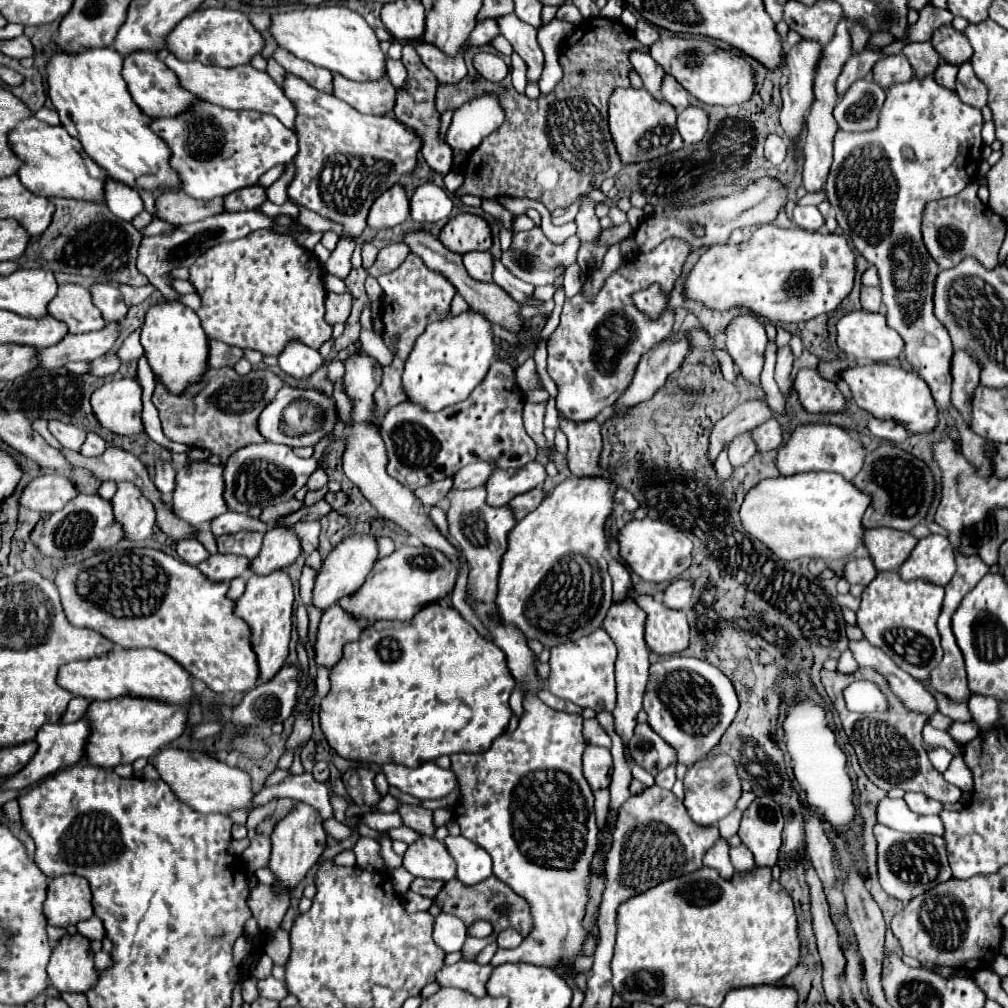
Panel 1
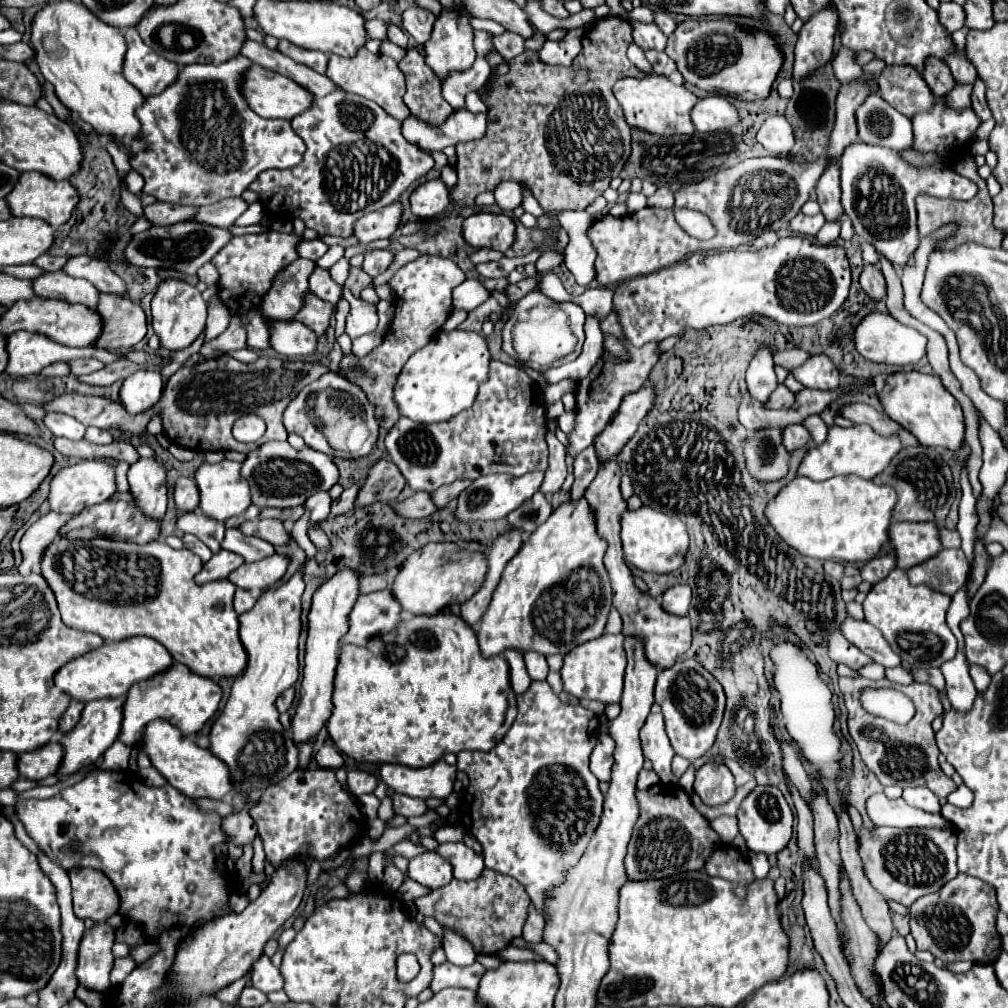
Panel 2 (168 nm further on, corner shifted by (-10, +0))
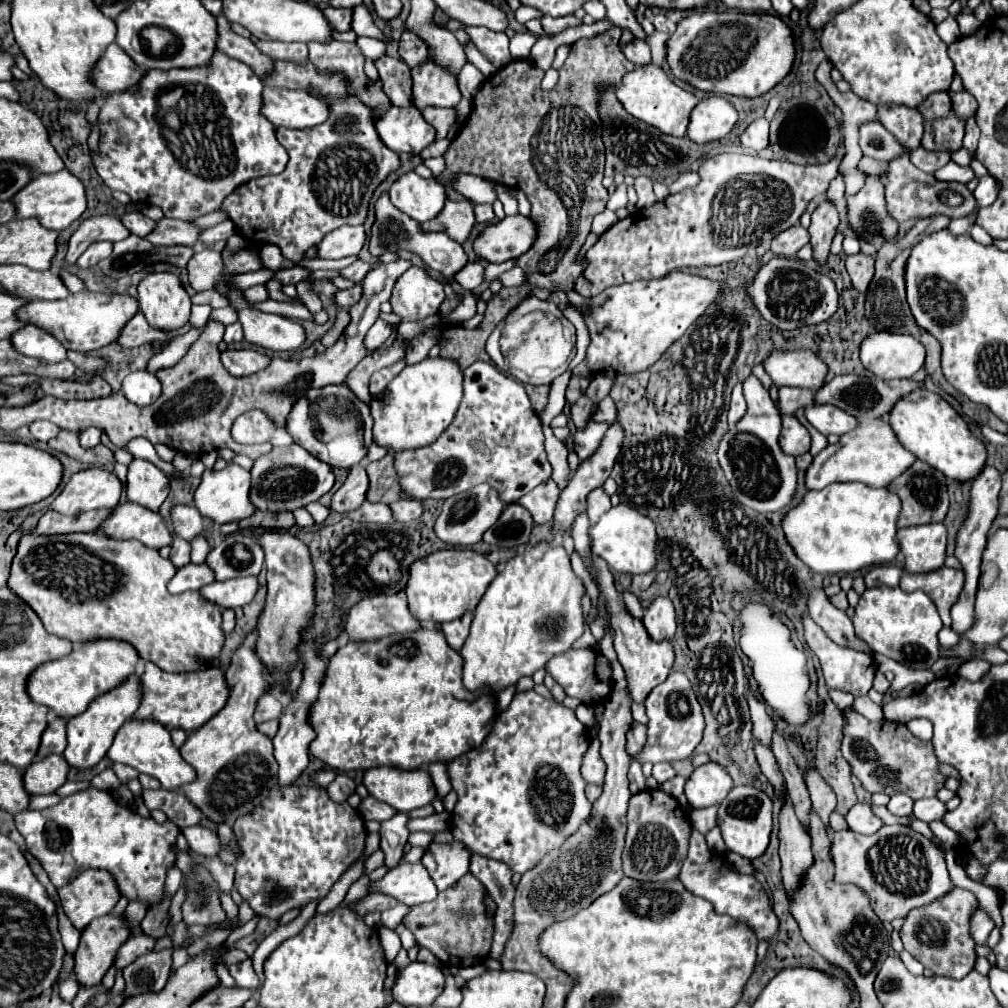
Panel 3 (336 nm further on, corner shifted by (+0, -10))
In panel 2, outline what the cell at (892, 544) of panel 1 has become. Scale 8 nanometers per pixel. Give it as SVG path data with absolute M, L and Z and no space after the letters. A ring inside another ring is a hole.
M891 522L889 542L901 570L909 570L941 550L937 526L933 522Z

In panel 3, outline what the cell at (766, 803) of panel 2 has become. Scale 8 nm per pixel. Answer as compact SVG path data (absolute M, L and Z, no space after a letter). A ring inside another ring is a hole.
M735 786L727 794L727 798L719 804L719 812L717 812L717 826L721 830L727 848L749 860L759 858L769 846L769 834L773 828L771 808L773 802L763 790L753 786Z

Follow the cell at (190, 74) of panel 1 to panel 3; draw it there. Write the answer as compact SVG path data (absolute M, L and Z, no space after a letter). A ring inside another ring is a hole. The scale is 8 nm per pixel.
M263 90L263 114L273 126L313 128L329 118L329 104L303 90Z

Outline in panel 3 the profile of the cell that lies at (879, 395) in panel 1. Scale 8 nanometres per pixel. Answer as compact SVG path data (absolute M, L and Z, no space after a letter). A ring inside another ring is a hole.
M917 390L909 394L901 402L897 402L893 412L889 414L889 422L907 450L911 450L919 460L941 470L951 480L971 482L985 468L985 442L971 434L963 416L939 394L933 394L929 390Z

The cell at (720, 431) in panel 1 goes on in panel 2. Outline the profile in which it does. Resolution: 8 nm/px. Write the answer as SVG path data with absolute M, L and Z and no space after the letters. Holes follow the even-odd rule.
M779 384L775 392L769 396L767 404L763 404L763 408L791 408L793 402L795 402L795 394L789 392L783 384Z

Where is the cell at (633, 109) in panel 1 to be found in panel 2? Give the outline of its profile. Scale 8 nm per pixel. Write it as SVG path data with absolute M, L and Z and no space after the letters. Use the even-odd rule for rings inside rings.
M651 74L651 76L645 76L641 80L623 78L615 84L613 92L623 108L625 122L631 128L645 130L645 132L657 134L657 136L675 136L675 134L691 136L693 134L693 124L691 124L689 112L695 106L697 98L685 86L675 86L665 76Z

